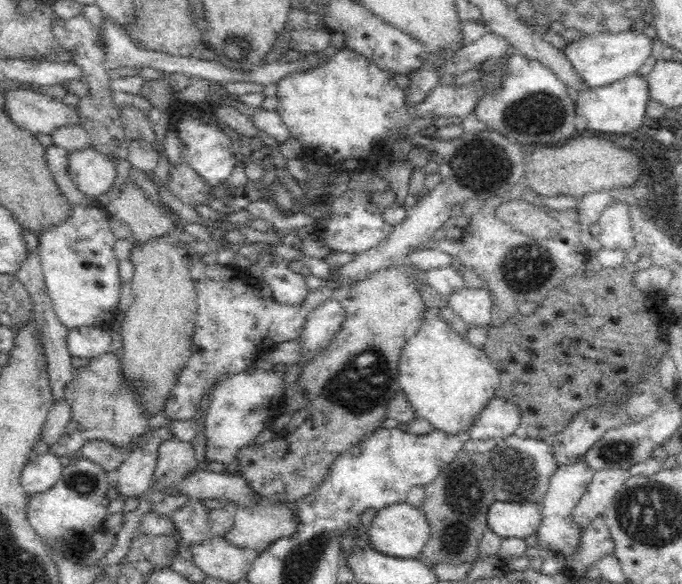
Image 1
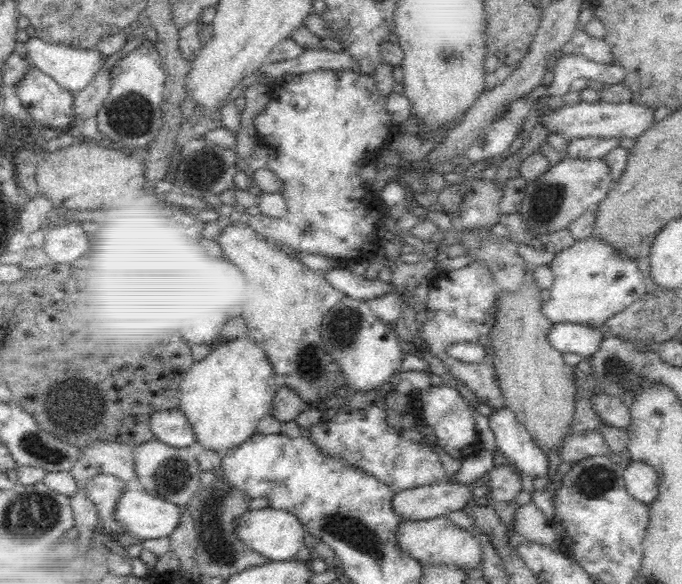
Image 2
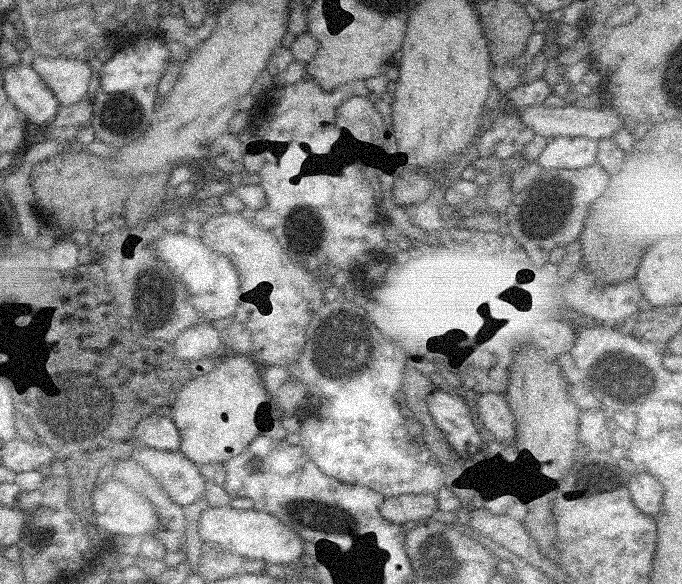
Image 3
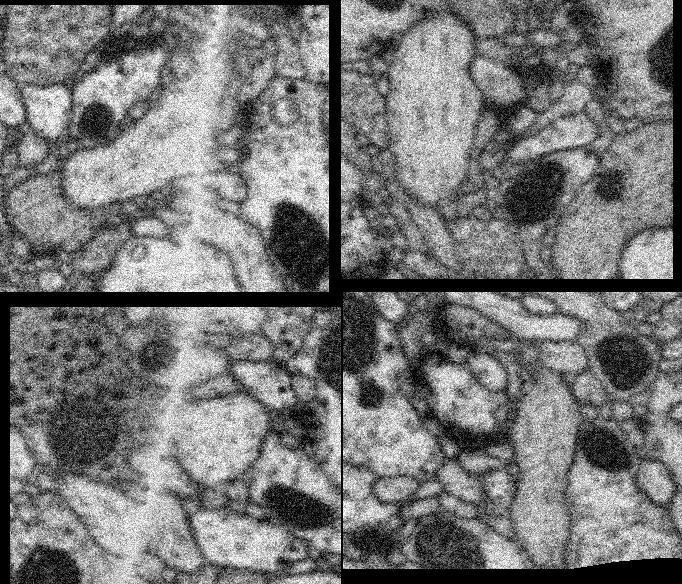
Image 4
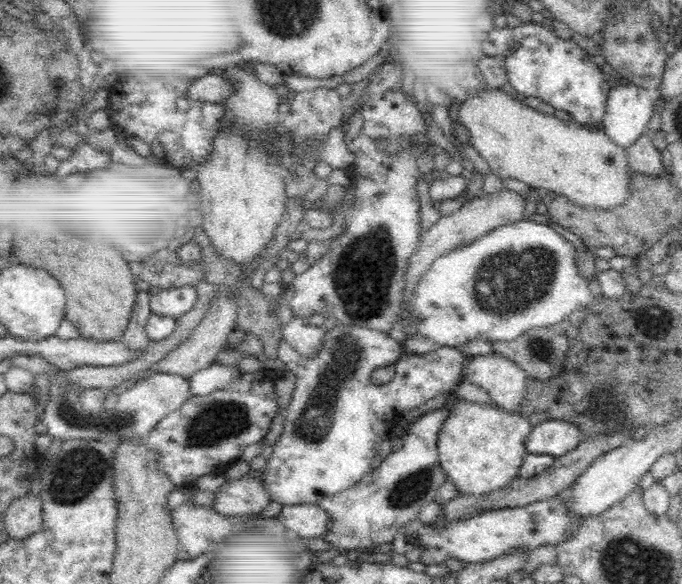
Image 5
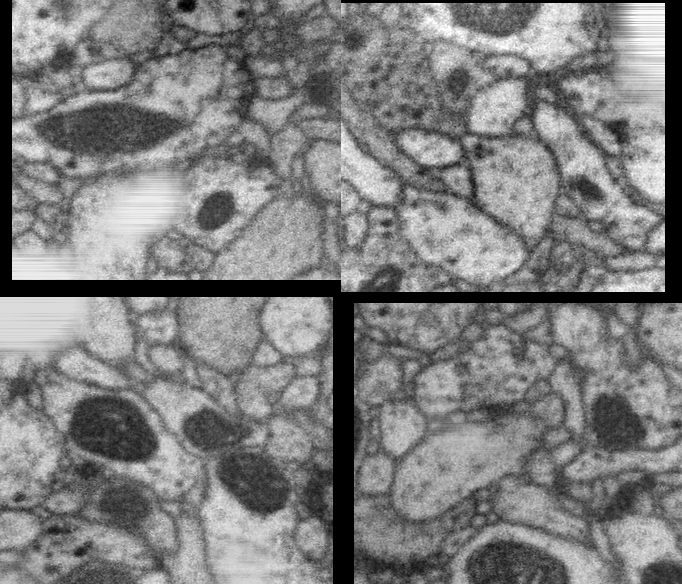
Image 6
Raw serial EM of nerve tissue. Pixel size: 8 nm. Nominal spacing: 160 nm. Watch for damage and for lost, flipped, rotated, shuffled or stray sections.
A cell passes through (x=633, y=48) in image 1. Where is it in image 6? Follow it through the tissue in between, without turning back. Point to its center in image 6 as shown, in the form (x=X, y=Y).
(x=403, y=425)

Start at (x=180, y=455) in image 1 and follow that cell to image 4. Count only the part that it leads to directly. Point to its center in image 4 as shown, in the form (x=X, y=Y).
(x=499, y=487)

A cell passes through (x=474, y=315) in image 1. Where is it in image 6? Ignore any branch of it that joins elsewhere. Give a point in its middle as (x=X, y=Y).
(x=494, y=110)

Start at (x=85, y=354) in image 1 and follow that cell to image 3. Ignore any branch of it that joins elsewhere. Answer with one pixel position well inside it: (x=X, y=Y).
(x=558, y=337)

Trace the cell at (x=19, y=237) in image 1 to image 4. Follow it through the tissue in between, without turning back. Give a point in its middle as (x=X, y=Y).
(x=659, y=263)

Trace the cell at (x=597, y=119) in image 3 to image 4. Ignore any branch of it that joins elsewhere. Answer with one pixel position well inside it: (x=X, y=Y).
(x=498, y=84)

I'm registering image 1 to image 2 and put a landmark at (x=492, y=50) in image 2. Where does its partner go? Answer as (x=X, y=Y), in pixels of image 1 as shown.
(x=189, y=50)

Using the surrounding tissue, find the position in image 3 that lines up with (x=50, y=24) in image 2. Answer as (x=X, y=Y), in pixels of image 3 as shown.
(x=50, y=24)

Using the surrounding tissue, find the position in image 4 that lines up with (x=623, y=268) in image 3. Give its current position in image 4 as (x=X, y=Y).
(x=615, y=246)

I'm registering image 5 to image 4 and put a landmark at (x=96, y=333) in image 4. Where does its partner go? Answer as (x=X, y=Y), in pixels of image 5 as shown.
(x=592, y=309)

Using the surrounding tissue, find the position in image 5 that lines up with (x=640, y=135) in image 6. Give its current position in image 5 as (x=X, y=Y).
(x=364, y=425)

